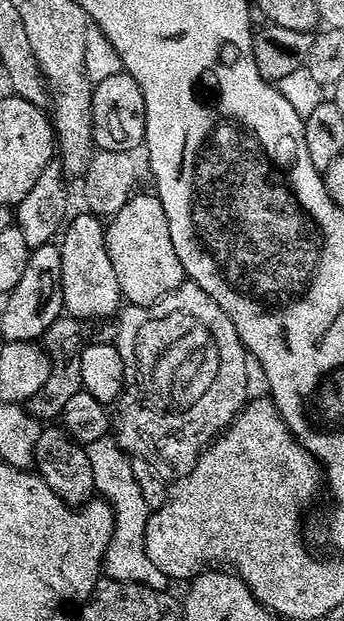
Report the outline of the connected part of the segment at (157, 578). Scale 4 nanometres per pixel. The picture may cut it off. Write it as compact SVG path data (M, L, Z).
M106 434L87 445L86 454L92 466L94 488L113 508L112 539L109 540L103 561L105 576L164 591L169 586L170 580L156 567L152 559L148 558L146 549L147 519L152 510L147 507L144 495L137 486L128 453L120 448L120 444L111 434Z

